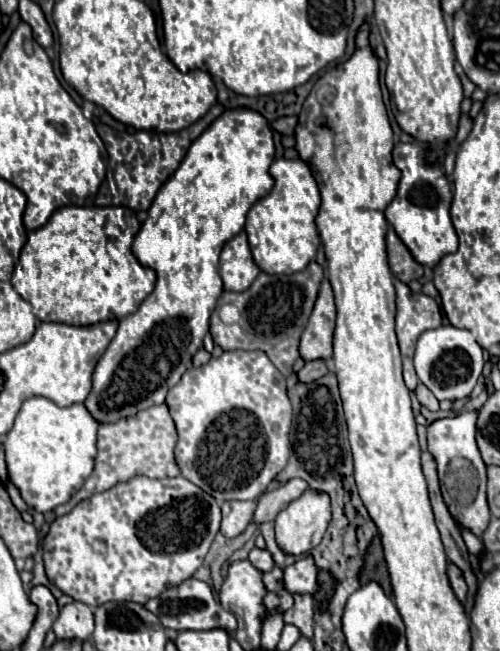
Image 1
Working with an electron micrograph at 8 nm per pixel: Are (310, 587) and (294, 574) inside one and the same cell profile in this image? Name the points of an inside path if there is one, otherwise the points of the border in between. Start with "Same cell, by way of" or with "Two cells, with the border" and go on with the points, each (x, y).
Same cell, by way of (304, 587)

